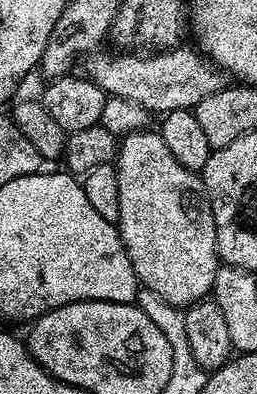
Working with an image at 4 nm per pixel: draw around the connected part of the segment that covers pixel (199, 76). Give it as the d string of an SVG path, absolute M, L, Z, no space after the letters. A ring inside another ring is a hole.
M186 45L163 49L158 53L115 53L119 55L90 56L89 78L108 96L125 97L137 101L149 112L186 111L194 109L205 97L221 86L220 72L198 50L190 51ZM147 55L147 56L143 56Z

